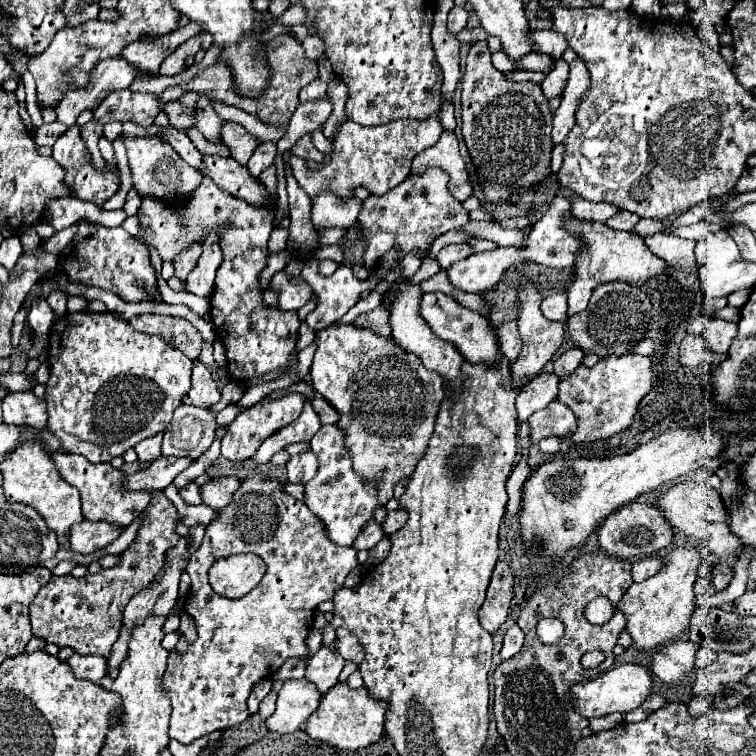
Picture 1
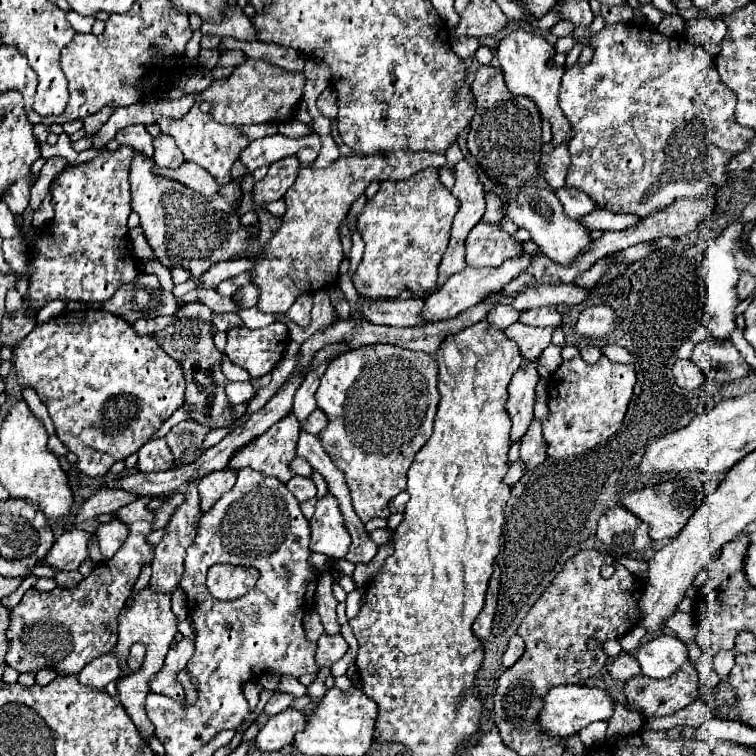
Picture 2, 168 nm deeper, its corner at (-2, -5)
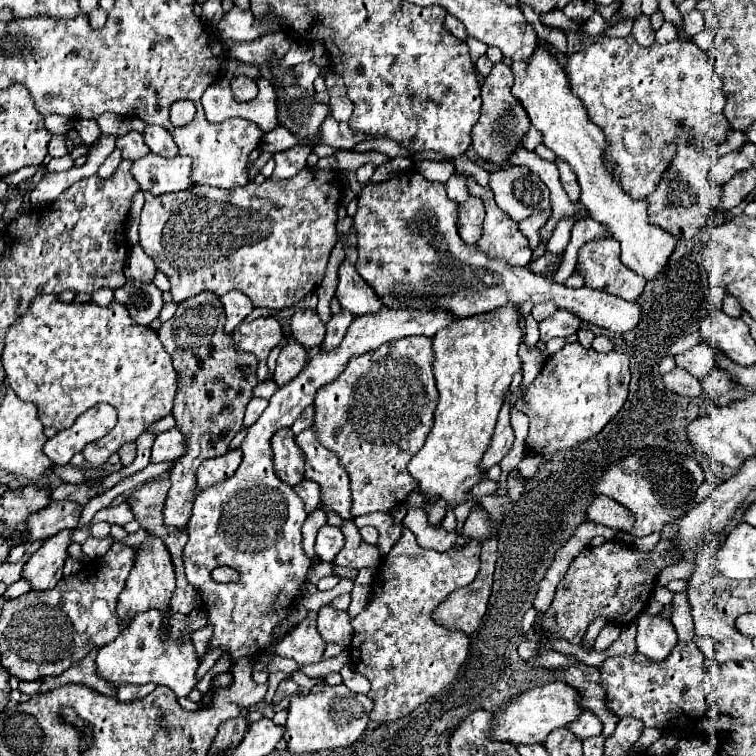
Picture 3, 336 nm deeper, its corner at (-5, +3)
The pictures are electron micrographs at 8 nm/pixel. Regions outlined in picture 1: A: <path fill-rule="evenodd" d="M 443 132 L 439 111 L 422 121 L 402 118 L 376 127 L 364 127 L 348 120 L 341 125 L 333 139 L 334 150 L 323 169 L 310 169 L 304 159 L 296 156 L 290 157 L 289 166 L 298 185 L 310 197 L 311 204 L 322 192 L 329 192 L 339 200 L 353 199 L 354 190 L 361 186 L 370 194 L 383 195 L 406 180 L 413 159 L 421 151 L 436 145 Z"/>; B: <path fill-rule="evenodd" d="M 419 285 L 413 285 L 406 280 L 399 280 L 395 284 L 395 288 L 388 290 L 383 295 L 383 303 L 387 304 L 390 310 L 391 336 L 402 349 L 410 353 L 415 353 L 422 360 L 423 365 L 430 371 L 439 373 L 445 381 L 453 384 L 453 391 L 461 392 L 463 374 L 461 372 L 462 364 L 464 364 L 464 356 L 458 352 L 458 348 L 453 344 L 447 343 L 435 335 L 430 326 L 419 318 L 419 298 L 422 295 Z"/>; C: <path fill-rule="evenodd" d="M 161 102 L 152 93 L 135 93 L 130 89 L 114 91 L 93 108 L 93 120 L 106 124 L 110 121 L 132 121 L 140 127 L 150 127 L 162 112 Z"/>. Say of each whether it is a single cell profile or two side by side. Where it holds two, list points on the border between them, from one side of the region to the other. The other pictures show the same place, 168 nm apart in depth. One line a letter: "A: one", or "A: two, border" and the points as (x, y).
A: one
B: one
C: one

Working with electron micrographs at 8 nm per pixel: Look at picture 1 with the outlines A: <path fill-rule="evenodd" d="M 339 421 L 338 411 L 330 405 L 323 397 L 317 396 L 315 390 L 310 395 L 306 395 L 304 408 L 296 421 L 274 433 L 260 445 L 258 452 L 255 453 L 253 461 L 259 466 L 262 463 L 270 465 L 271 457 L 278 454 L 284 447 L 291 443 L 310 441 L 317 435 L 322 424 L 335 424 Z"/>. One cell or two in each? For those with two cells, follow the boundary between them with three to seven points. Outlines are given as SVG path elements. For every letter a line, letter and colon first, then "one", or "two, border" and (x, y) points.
A: two, border (316, 395), (312, 400), (311, 406), (321, 424)

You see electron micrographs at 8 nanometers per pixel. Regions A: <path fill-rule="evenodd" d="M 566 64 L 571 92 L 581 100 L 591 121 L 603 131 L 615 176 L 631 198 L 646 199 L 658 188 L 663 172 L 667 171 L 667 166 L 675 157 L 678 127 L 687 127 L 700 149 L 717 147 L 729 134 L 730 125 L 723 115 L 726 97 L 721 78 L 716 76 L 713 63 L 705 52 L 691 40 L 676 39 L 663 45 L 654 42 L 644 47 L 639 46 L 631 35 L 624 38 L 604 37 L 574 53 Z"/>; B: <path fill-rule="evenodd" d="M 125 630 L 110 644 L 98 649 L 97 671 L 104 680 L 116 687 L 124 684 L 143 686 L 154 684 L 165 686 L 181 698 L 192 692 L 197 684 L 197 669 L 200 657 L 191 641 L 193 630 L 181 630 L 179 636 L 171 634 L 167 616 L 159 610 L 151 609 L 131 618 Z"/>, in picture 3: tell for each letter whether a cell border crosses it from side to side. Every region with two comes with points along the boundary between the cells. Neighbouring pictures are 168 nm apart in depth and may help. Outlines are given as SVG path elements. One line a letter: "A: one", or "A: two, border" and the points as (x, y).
A: one
B: one

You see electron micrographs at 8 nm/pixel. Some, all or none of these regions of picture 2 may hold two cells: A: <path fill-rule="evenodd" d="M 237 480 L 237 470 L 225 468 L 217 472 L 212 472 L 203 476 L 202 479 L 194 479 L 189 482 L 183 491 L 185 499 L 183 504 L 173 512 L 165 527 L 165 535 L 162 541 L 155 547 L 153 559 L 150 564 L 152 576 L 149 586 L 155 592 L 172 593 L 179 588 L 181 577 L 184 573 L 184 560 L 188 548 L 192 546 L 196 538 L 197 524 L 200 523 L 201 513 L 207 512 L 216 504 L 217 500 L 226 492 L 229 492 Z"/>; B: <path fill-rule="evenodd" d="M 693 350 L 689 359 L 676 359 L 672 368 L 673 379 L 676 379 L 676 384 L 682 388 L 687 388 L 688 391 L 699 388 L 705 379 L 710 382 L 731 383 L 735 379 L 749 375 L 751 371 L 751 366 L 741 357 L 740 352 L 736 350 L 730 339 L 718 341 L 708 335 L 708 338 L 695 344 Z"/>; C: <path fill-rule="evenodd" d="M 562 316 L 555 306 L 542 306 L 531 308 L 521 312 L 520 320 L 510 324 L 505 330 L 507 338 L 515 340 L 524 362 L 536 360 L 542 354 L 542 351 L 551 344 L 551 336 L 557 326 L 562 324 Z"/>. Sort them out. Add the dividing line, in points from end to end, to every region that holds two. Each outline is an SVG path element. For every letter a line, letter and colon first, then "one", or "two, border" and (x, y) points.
A: two, border (199, 479), (196, 488), (199, 497), (199, 508), (202, 512)
B: two, border (688, 359), (700, 368), (705, 378)
C: two, border (519, 321), (521, 320), (530, 325), (552, 327), (554, 329)

